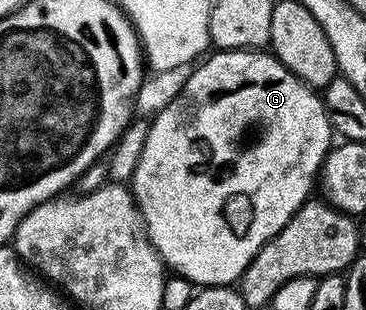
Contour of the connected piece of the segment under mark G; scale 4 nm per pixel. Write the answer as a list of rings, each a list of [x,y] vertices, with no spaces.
[[[264,50],[259,51],[217,51],[213,53],[206,63],[204,61],[198,62],[194,66],[190,79],[182,87],[182,91],[175,97],[173,101],[166,108],[163,108],[156,116],[151,119],[149,125],[149,132],[147,133],[147,145],[143,145],[143,154],[139,157],[139,164],[136,165],[136,171],[133,174],[129,182],[130,190],[133,193],[133,199],[137,203],[137,207],[140,209],[141,219],[144,220],[146,231],[150,241],[152,241],[153,248],[160,254],[160,257],[165,262],[166,268],[170,272],[178,271],[185,279],[190,279],[193,283],[201,283],[202,288],[206,287],[227,287],[236,284],[240,280],[242,273],[247,269],[247,265],[255,257],[255,253],[259,253],[259,249],[263,249],[263,245],[271,237],[275,237],[275,233],[279,233],[279,229],[283,229],[283,225],[287,225],[289,218],[298,211],[302,205],[305,204],[305,200],[310,198],[312,189],[314,190],[315,184],[319,179],[319,172],[324,165],[325,155],[328,154],[331,148],[331,144],[334,142],[335,136],[333,133],[333,126],[329,124],[329,118],[325,112],[324,98],[314,88],[308,87],[303,81],[299,81],[299,77],[295,77],[293,73],[287,70],[282,63],[280,63],[274,55],[266,53]]]

